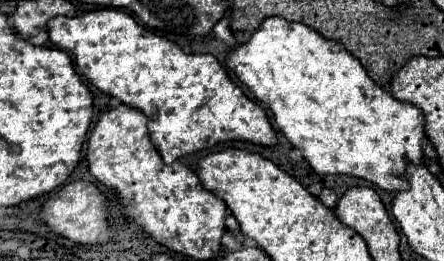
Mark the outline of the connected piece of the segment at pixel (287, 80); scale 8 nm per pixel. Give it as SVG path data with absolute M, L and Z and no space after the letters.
M277 16L267 18L247 44L229 54L227 64L237 78L271 108L277 128L303 152L317 174L347 174L369 180L381 190L401 192L407 190L407 182L401 178L407 164L423 164L423 142L427 140L423 112L413 104L395 100L379 88L367 76L361 62L339 42L325 40L309 26L287 22Z

